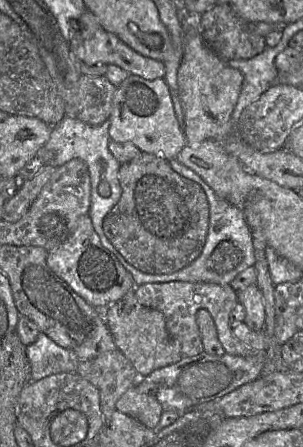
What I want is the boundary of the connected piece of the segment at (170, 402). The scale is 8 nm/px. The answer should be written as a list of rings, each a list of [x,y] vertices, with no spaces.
[[[265,351],[242,357],[224,353],[221,356],[202,352],[154,370],[143,379],[155,383],[155,397],[164,411],[175,411],[179,417],[194,407],[221,398],[243,384],[260,376],[265,363]]]

